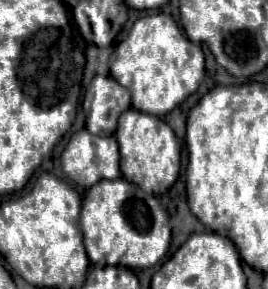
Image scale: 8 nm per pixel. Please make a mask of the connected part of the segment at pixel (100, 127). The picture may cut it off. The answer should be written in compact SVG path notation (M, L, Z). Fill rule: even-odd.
M94 77L82 102L85 126L94 135L114 135L116 121L130 107L130 93L112 77Z

